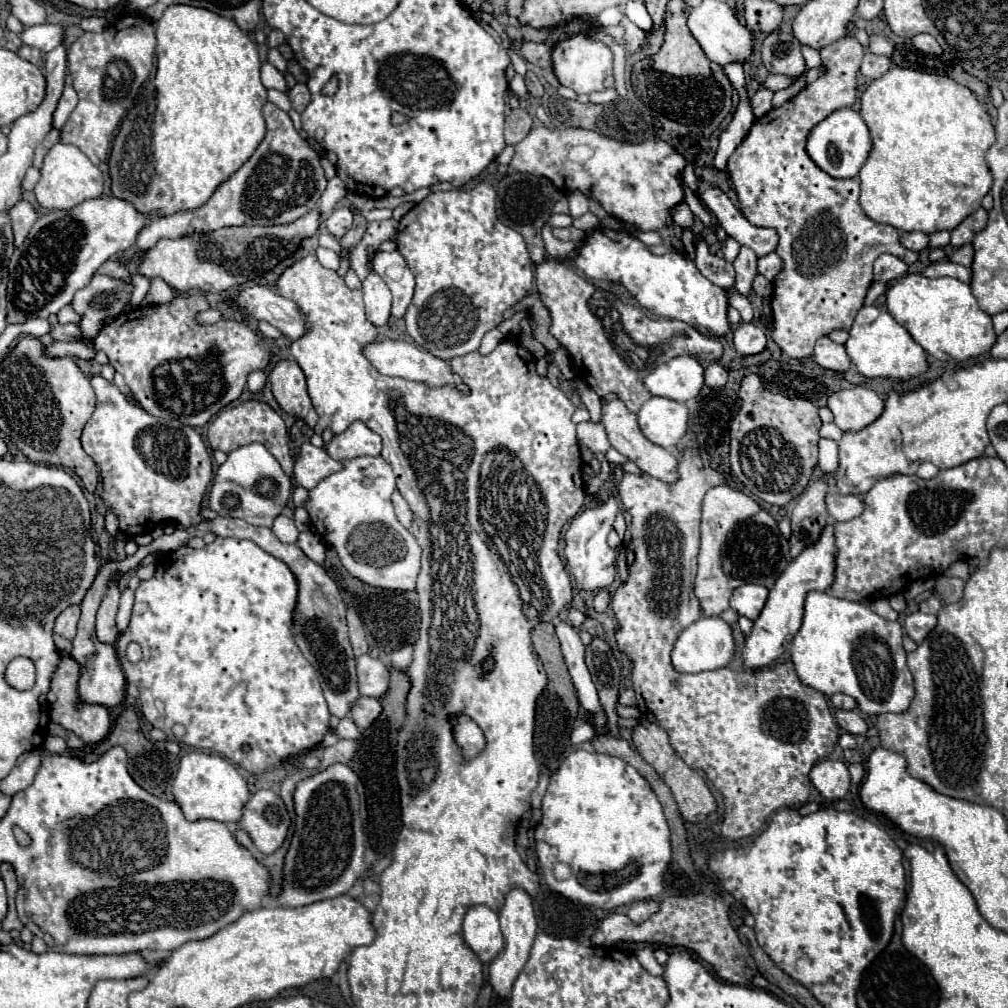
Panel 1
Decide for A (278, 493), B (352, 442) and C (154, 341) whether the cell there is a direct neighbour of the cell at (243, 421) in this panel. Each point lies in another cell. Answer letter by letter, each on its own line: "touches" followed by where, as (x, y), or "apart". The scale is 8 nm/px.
A: touches (268, 452)
B: apart
C: touches (217, 414)

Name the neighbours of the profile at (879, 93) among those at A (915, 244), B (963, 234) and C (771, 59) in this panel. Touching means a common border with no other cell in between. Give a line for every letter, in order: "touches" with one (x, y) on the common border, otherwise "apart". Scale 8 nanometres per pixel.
A: touches (915, 230)
B: touches (965, 218)
C: apart

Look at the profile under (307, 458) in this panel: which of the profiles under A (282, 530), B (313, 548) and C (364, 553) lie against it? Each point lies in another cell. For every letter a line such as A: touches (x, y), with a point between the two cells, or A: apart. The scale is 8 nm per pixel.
A: apart
B: apart
C: touches (328, 476)

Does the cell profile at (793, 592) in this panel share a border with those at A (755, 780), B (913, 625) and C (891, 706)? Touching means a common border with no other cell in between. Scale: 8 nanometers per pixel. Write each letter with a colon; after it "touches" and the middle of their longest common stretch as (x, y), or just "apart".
A: touches (765, 666)
B: apart
C: touches (803, 614)

